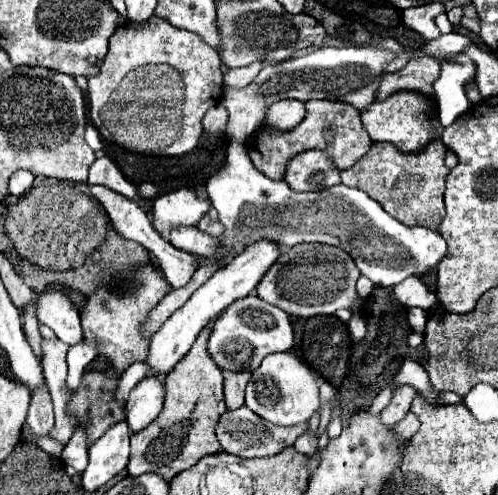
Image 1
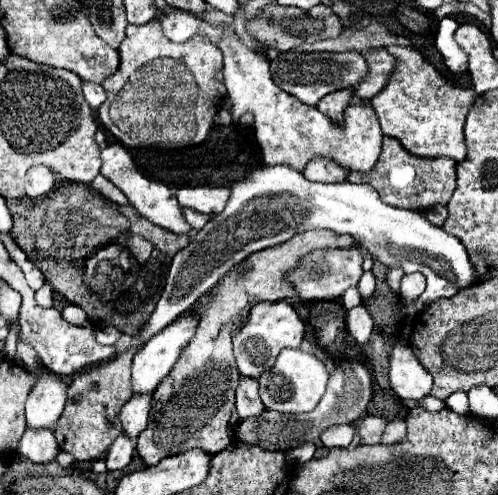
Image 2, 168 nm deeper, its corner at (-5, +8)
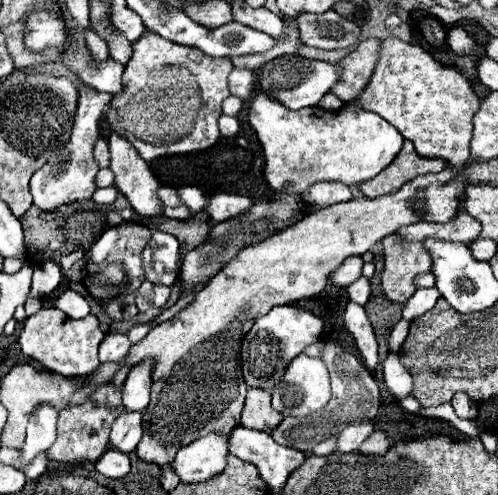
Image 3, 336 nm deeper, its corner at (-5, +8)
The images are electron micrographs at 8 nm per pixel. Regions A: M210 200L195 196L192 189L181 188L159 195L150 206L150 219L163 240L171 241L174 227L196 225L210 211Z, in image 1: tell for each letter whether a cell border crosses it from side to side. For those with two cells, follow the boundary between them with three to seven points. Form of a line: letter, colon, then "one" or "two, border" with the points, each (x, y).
A: one

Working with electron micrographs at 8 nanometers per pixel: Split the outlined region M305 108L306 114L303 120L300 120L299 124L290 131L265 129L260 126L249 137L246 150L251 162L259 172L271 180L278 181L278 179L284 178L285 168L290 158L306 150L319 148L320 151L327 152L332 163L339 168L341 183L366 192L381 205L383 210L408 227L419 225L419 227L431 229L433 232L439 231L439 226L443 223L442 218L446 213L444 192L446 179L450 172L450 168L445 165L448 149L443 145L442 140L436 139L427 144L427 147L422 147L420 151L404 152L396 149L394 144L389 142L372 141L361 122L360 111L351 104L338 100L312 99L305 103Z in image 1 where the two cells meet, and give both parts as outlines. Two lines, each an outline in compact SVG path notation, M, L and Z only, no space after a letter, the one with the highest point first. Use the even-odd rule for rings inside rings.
M312 99L305 103L306 114L290 131L265 129L260 126L249 137L247 153L259 172L271 180L284 178L287 162L306 150L319 148L327 152L339 171L351 168L374 143L361 122L360 111L351 104L338 100Z
M440 139L415 152L400 151L389 142L374 142L351 168L340 171L341 183L366 192L383 210L408 227L419 225L438 232L446 213L444 192L450 172L445 165L447 152Z

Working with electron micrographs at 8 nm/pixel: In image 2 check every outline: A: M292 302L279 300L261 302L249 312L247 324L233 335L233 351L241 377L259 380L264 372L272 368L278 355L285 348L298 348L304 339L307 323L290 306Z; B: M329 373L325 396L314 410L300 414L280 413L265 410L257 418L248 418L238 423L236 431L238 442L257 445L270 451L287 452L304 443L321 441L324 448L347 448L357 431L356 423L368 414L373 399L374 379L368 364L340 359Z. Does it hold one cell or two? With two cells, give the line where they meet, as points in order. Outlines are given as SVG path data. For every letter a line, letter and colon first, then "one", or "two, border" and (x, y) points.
A: one
B: two, border (355, 425), (348, 423), (332, 424), (320, 435), (320, 440)

